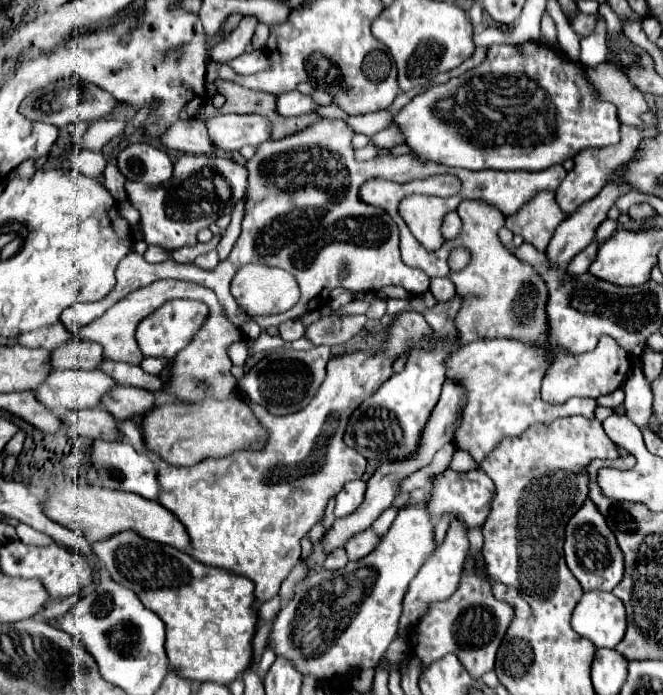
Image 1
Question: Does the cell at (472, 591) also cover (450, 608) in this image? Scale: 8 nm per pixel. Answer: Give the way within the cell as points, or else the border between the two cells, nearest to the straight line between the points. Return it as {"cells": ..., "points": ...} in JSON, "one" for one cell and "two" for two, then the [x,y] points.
{"cells":"one","points":[[472,596]]}

